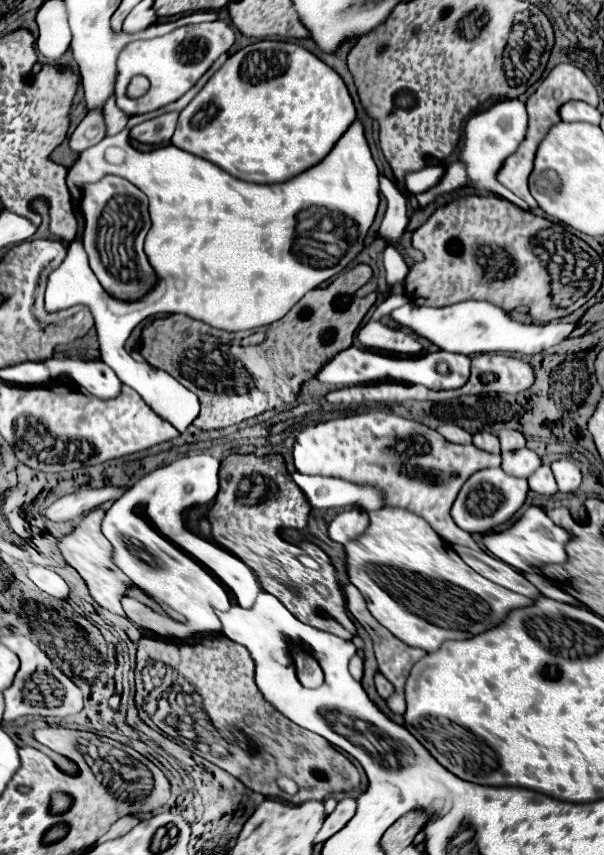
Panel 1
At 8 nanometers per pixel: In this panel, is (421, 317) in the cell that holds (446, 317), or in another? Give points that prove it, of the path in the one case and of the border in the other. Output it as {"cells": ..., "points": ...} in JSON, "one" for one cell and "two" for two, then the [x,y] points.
{"cells":"one","points":[[436,326]]}

